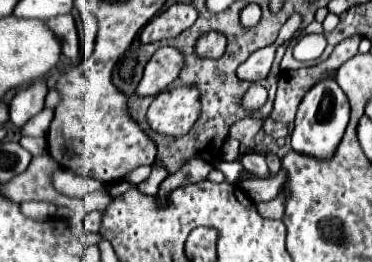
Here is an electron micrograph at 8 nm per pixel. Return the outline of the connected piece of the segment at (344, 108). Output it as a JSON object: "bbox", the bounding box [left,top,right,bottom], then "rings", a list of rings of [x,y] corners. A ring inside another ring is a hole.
{"bbox":[291,72,349,158],"rings":[[[327,72],[321,76],[321,80],[311,90],[307,90],[307,94],[303,96],[299,104],[295,128],[291,134],[291,148],[303,154],[311,154],[315,158],[331,158],[345,132],[347,122],[349,122],[347,96],[337,84],[337,74]]]}

